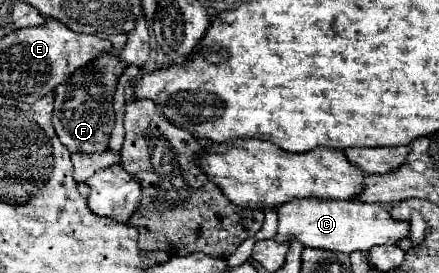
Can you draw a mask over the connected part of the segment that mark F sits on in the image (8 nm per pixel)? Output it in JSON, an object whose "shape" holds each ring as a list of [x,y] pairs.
{"shape":[[[100,55],[96,61],[78,69],[68,83],[54,91],[54,111],[52,123],[58,139],[68,147],[70,153],[102,153],[108,147],[108,139],[114,127],[114,107],[112,97],[116,91],[118,77],[124,73],[126,65],[118,57]]]}

